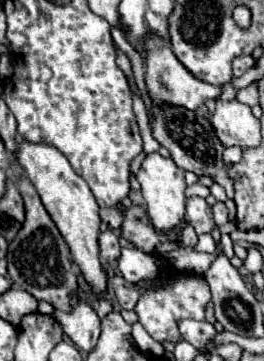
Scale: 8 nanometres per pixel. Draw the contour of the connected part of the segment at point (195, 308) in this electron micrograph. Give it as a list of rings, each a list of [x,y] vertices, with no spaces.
[[[168,270],[168,274],[158,276],[152,280],[154,288],[148,288],[150,280],[138,282],[144,292],[140,294],[140,300],[134,306],[134,312],[138,314],[138,322],[146,328],[146,332],[158,340],[158,342],[172,342],[178,344],[182,342],[182,334],[178,332],[178,320],[192,318],[192,320],[204,320],[206,318],[206,304],[210,300],[210,288],[204,280],[204,276],[194,276],[194,274],[184,274],[176,270]]]

